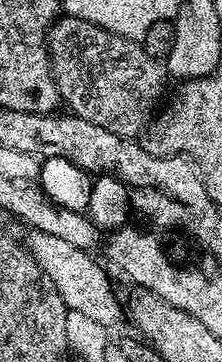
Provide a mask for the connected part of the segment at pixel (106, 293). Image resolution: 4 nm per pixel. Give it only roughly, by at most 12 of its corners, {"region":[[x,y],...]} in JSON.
{"region":[[30,229],[32,259],[69,311],[113,327],[110,277],[80,247]]}

